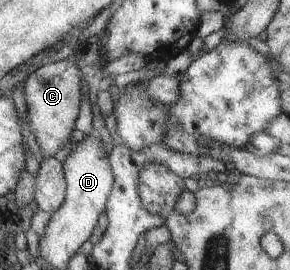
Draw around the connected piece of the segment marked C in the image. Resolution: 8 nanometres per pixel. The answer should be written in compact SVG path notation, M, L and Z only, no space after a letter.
M63 60L40 66L24 83L30 130L36 138L43 158L54 157L57 150L68 145L71 140L71 132L75 130L81 106L81 87L79 85L81 79L78 71L79 68L71 60Z

